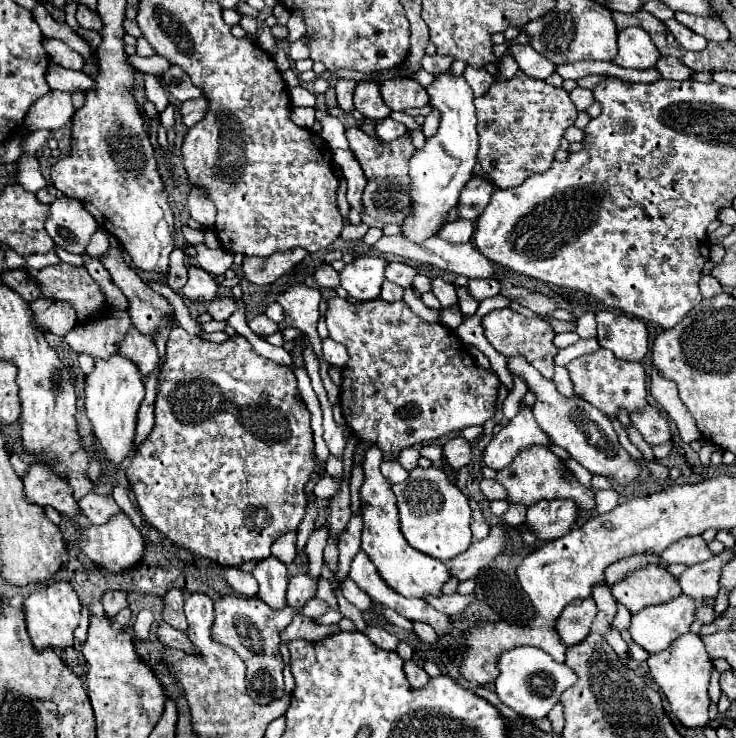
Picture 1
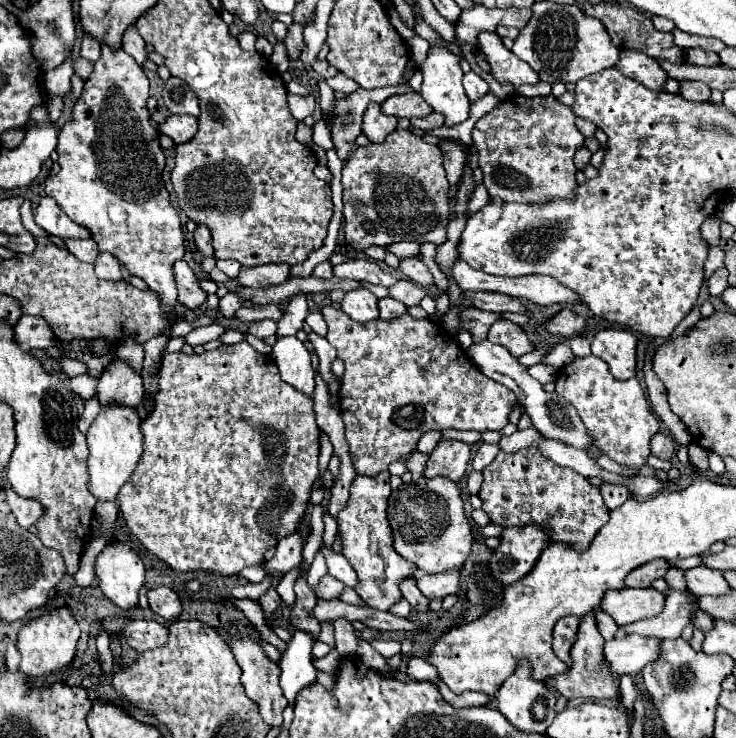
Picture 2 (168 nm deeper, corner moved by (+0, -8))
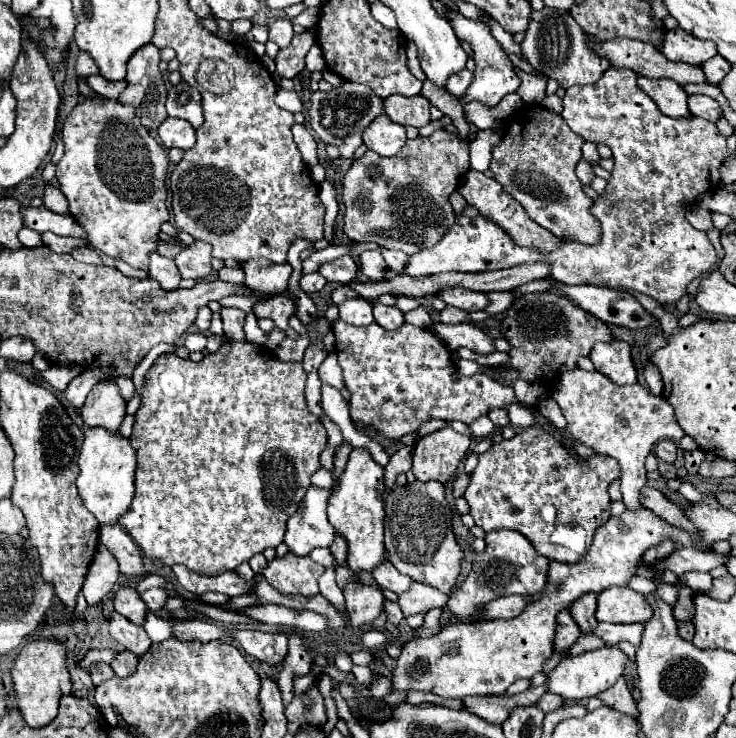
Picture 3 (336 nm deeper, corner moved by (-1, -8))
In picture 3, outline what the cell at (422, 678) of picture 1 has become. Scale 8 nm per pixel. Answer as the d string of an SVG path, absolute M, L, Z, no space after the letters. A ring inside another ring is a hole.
M326 568L326 572L324 572L324 574L320 576L320 580L318 580L318 586L320 586L320 594L322 594L324 598L328 598L328 600L336 606L336 610L342 612L342 618L344 618L344 622L348 624L348 622L350 622L350 616L348 616L346 606L344 606L344 594L342 594L342 590L336 586L336 582L334 582L334 570L332 570L332 568Z

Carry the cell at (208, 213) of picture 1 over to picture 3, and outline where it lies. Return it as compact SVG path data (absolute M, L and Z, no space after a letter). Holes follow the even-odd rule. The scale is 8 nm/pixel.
M196 240L192 246L182 250L176 258L176 266L180 268L182 278L206 278L212 272L210 260L212 260L212 248L206 242Z

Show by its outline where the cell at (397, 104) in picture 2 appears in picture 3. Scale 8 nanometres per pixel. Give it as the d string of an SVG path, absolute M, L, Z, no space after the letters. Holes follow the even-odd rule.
M400 94L388 96L384 100L384 112L388 114L392 122L398 122L404 126L410 124L410 126L420 128L430 122L430 102L422 94L416 94L410 98L400 96Z

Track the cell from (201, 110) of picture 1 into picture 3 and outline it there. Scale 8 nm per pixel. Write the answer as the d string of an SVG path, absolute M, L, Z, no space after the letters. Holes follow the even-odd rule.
M168 116L164 120L164 124L158 128L158 136L160 136L160 140L166 148L176 146L176 148L188 150L196 142L194 128L190 124L186 124L184 120L178 120L178 118L172 118L172 116Z

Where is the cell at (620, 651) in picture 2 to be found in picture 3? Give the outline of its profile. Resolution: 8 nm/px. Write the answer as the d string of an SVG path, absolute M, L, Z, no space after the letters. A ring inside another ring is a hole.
M604 646L600 650L592 650L592 652L584 652L578 656L568 656L564 660L560 660L560 664L548 674L548 690L554 694L564 696L566 700L580 700L580 698L588 698L588 696L596 696L604 690L608 690L626 670L628 664L628 656L616 648L616 646Z

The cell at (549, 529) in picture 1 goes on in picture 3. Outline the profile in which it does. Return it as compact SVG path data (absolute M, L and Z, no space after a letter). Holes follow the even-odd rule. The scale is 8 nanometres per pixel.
M510 530L488 532L486 550L474 558L474 572L470 572L464 584L450 594L448 608L462 622L474 620L474 616L478 616L478 610L494 598L512 596L512 594L534 596L542 592L546 586L546 574L548 574L546 556L538 556L530 540L526 540L520 532L510 532Z

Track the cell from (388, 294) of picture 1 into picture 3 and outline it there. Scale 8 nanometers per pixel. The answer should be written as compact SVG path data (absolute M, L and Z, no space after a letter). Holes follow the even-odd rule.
M376 302L374 304L374 320L386 330L394 330L404 324L404 312L398 310L396 306L384 306L384 304Z

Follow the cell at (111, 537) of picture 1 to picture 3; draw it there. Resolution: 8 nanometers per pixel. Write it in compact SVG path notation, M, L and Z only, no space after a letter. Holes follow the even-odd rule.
M122 586L114 594L114 608L118 614L126 616L134 624L144 624L144 616L148 610L144 600L140 598L140 594L136 590L132 590L130 586Z

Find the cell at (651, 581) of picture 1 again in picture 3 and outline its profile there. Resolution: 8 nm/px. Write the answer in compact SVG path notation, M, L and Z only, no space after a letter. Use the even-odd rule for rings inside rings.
M606 588L598 594L598 622L614 622L614 624L632 624L646 622L652 616L650 604L646 604L646 596L638 594L632 588Z

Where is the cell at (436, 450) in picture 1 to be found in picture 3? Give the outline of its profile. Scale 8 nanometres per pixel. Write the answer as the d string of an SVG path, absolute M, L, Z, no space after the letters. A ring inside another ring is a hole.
M402 446L398 452L394 452L390 456L390 462L388 466L384 468L386 470L386 490L392 488L394 484L394 476L398 476L400 472L408 472L412 468L412 448L410 446Z

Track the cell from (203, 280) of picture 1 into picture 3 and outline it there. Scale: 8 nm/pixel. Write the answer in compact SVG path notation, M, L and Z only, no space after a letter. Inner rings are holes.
M156 252L150 256L150 278L156 280L164 290L178 290L180 280L182 280L176 262Z

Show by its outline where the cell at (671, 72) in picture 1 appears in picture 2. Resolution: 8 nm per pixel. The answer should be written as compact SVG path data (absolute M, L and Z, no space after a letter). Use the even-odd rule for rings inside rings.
M681 82L681 96L691 102L709 102L711 88L701 82Z

